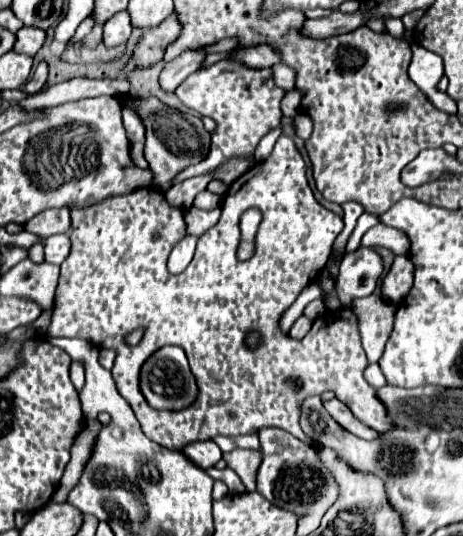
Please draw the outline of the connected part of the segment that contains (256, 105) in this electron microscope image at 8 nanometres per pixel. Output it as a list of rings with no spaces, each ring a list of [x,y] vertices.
[[[235,59],[217,61],[209,67],[199,69],[197,73],[189,75],[177,89],[175,95],[193,111],[211,117],[217,123],[217,129],[213,133],[213,143],[209,155],[193,165],[181,171],[175,177],[175,183],[185,181],[195,175],[203,175],[219,167],[231,157],[253,157],[253,151],[263,135],[267,135],[273,127],[281,123],[281,109],[279,103],[285,95],[285,89],[281,89],[273,81],[271,69],[251,69]]]

